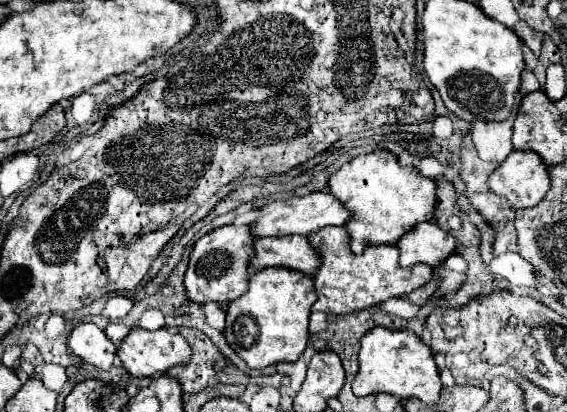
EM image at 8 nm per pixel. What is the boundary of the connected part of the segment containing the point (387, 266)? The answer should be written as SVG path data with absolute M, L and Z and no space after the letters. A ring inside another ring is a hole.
M323 227L307 235L311 247L321 255L321 265L313 275L317 301L313 303L311 311L323 311L329 315L347 315L367 307L373 307L381 301L391 297L401 297L411 293L413 289L425 285L433 273L431 267L413 265L413 267L399 267L399 251L395 245L381 245L381 247L365 247L361 255L355 255L349 249L349 235L345 227Z

